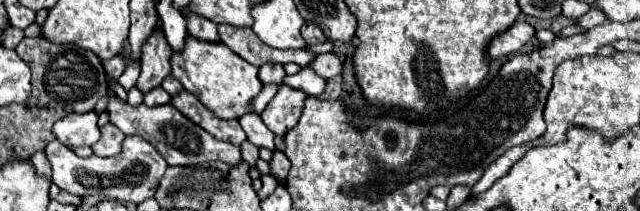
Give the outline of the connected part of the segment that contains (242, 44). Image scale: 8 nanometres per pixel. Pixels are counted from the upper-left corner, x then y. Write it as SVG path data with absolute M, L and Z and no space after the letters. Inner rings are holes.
M229 23L219 25L219 37L221 41L233 49L239 57L245 57L255 67L261 67L265 63L297 63L301 67L307 67L315 55L311 55L305 49L295 51L283 51L283 49L271 49L257 35L251 27L233 27Z

